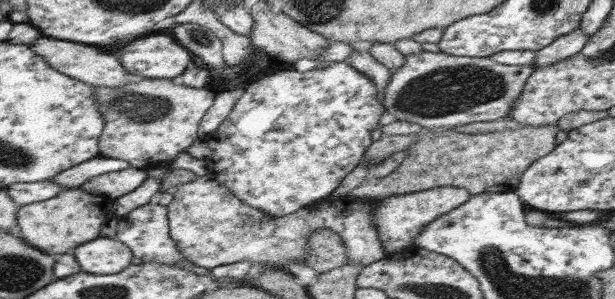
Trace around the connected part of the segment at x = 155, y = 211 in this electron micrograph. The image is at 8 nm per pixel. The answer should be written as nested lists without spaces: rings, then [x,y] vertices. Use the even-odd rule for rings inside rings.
[[[154,201],[121,217],[115,235],[118,240],[131,248],[136,257],[145,263],[161,263],[161,265],[171,265],[171,267],[183,268],[190,272],[207,273],[207,268],[189,262],[189,259],[179,251],[177,242],[170,234],[168,208]]]

